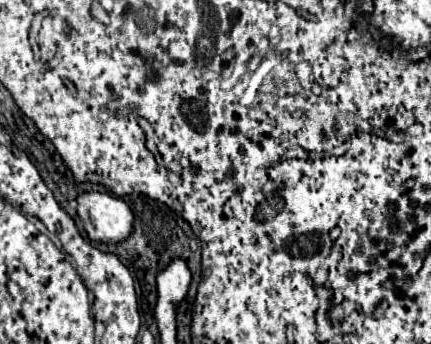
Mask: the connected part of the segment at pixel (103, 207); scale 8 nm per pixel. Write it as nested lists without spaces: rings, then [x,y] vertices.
[[[84,193],[78,197],[78,217],[92,241],[120,243],[132,233],[130,207],[110,193]]]

